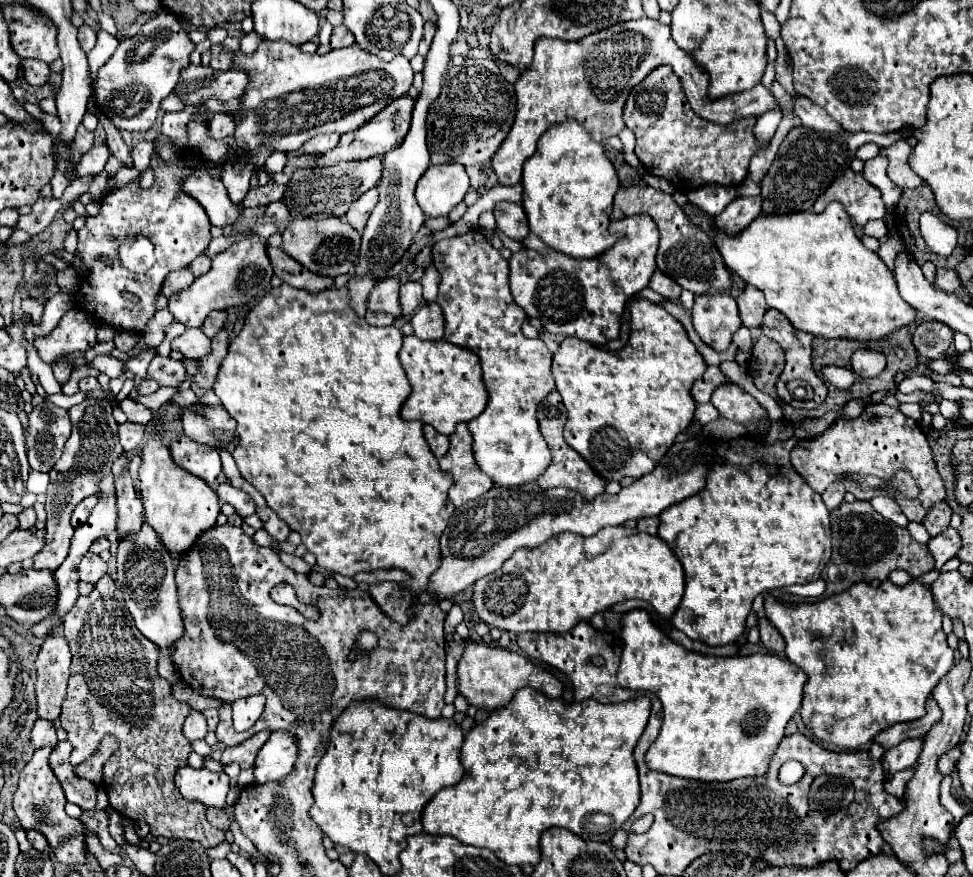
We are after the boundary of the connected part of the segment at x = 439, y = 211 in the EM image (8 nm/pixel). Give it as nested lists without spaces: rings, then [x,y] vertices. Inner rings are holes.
[[[462,164],[428,166],[416,186],[416,200],[426,216],[448,216],[468,192],[468,174]]]

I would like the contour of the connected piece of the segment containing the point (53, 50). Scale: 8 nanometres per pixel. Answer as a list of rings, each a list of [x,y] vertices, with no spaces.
[[[8,4],[2,6],[2,10],[10,28],[12,48],[18,56],[38,58],[48,64],[58,60],[56,26],[52,22],[42,22],[42,18],[32,16],[34,12],[20,4]]]

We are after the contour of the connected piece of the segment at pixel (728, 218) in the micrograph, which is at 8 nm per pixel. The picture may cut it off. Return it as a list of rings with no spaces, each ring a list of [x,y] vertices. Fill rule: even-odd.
[[[744,196],[730,202],[726,210],[714,218],[714,222],[720,230],[732,236],[738,230],[744,230],[760,212],[762,212],[762,196]]]

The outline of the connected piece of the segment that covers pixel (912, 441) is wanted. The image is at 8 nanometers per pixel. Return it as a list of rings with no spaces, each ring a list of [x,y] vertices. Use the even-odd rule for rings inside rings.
[[[882,402],[866,404],[858,418],[840,418],[822,434],[800,440],[790,452],[790,462],[794,470],[802,474],[816,492],[824,492],[826,486],[834,482],[834,476],[838,476],[838,472],[890,476],[894,468],[910,468],[914,480],[918,480],[918,486],[922,488],[922,496],[918,496],[918,500],[902,500],[900,508],[908,516],[908,520],[914,522],[922,522],[928,508],[944,500],[944,482],[936,470],[936,462],[932,460],[932,450],[926,440],[926,434],[914,420],[906,418],[898,408],[890,408]]]

